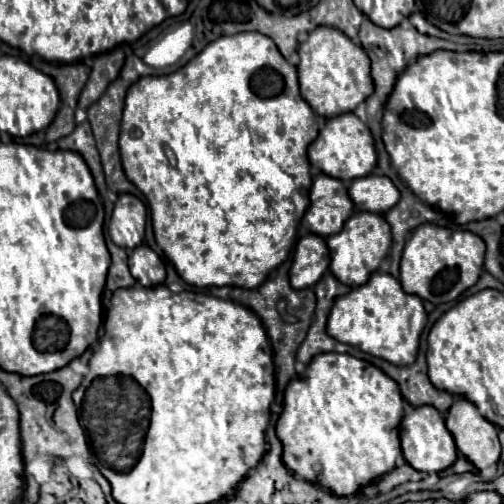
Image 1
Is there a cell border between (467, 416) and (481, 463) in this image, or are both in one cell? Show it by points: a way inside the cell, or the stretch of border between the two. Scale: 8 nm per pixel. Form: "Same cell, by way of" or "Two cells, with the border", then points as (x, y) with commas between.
Same cell, by way of (476, 451)

